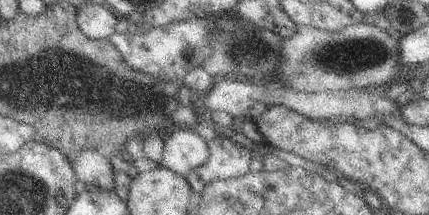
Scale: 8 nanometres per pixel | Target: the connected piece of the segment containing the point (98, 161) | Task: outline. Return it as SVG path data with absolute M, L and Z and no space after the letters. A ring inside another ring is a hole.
M83 150L72 165L77 181L84 182L88 188L115 190L112 165L109 159L99 152Z

